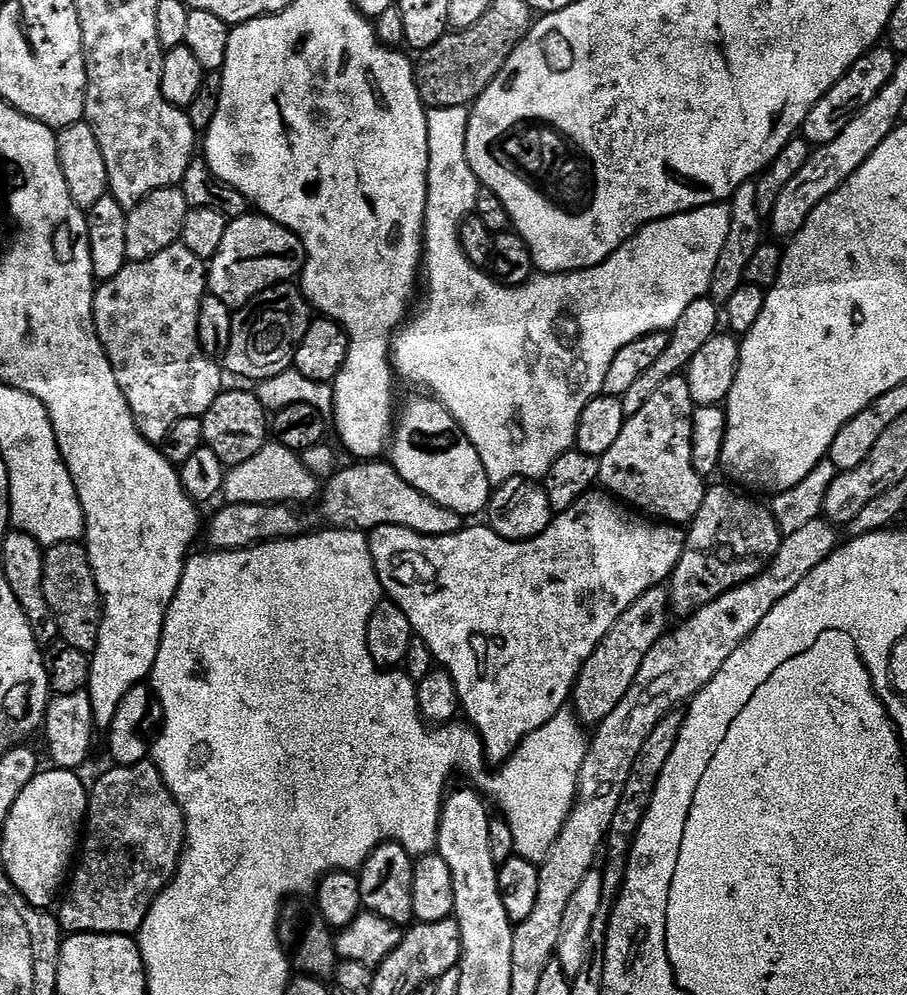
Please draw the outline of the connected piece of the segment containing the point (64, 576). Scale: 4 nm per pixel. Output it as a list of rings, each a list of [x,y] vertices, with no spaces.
[[[83,543],[55,544],[45,551],[42,590],[46,594],[49,613],[60,631],[59,639],[74,646],[74,650],[91,654],[98,642],[102,605],[88,549]]]

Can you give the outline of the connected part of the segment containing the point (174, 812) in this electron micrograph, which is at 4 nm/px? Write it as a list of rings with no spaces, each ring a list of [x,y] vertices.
[[[147,759],[134,766],[112,766],[105,776],[97,778],[96,785],[91,785],[88,794],[88,814],[82,829],[78,859],[70,883],[58,904],[61,929],[68,934],[101,932],[103,936],[132,936],[139,933],[150,906],[172,880],[183,852],[184,811],[178,806],[174,794],[170,794],[155,763]]]

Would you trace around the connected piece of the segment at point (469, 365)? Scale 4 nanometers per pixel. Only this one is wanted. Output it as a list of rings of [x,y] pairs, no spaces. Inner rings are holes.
[[[442,106],[441,108],[429,108],[428,113],[428,145],[430,146],[430,158],[428,159],[428,177],[426,178],[426,210],[424,214],[424,254],[422,257],[422,272],[426,277],[428,276],[428,285],[423,285],[422,292],[424,296],[415,305],[414,318],[409,319],[407,323],[403,325],[402,330],[397,331],[390,349],[390,359],[392,366],[397,377],[400,376],[408,384],[421,384],[424,388],[429,388],[431,395],[435,399],[439,400],[442,406],[446,406],[446,410],[450,410],[452,417],[458,422],[460,429],[466,434],[468,441],[474,446],[474,450],[478,450],[478,458],[482,458],[482,466],[486,470],[486,474],[490,478],[490,482],[493,486],[499,486],[507,482],[510,478],[526,478],[527,480],[539,481],[550,470],[550,466],[554,466],[554,462],[562,454],[573,451],[576,442],[576,431],[578,430],[578,418],[582,418],[582,410],[586,410],[586,406],[592,401],[595,396],[601,395],[604,390],[604,383],[606,382],[606,370],[610,370],[610,362],[614,362],[614,354],[618,354],[618,350],[622,350],[622,346],[630,346],[630,342],[634,342],[638,338],[642,338],[646,334],[651,332],[668,332],[678,322],[678,318],[682,318],[682,314],[686,311],[686,306],[690,306],[690,302],[694,302],[699,296],[708,296],[712,286],[712,275],[714,270],[718,266],[718,254],[722,254],[722,246],[726,246],[726,234],[730,234],[730,214],[732,213],[731,207],[727,203],[722,204],[708,204],[704,208],[695,208],[692,212],[683,212],[677,216],[667,216],[664,220],[653,220],[651,224],[644,225],[640,231],[635,232],[633,236],[626,241],[618,250],[614,250],[614,254],[610,254],[606,259],[598,266],[593,268],[583,268],[580,272],[558,272],[555,274],[536,274],[532,279],[527,280],[525,284],[520,284],[517,288],[507,288],[505,284],[499,284],[498,281],[492,279],[488,275],[487,271],[475,268],[473,264],[466,258],[466,254],[462,250],[460,245],[460,221],[466,216],[471,216],[476,211],[476,195],[480,189],[480,179],[474,174],[474,170],[470,166],[468,161],[468,155],[466,154],[466,130],[468,129],[468,114],[469,109],[465,106]],[[420,324],[424,324],[424,329],[417,334],[416,340],[408,340],[408,336],[412,336],[419,330]]]

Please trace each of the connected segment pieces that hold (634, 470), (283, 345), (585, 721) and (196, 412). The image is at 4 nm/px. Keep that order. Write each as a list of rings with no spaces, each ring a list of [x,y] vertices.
[[[681,374],[674,378],[666,378],[666,382],[662,382],[662,386],[658,386],[653,396],[642,405],[642,410],[638,410],[638,414],[625,419],[622,430],[618,433],[618,439],[610,445],[610,450],[606,450],[604,456],[599,457],[599,483],[603,491],[611,494],[617,501],[657,521],[677,526],[691,524],[702,506],[702,498],[706,491],[705,477],[700,476],[698,470],[694,470],[692,419],[697,407],[690,394],[690,382],[687,375]]]
[[[295,283],[276,284],[262,290],[250,302],[233,311],[230,346],[222,357],[223,367],[229,373],[232,371],[234,375],[251,382],[282,374],[293,367],[292,359],[298,342],[302,342],[302,334],[306,334],[313,319],[314,309]]]
[[[657,586],[646,590],[646,594],[638,597],[621,614],[618,622],[614,622],[614,626],[606,634],[604,641],[597,646],[596,653],[580,667],[580,674],[576,677],[576,685],[572,688],[570,704],[576,713],[576,719],[580,721],[581,725],[595,726],[602,723],[610,714],[610,710],[614,710],[614,706],[618,706],[618,702],[622,702],[622,698],[626,698],[626,690],[630,690],[632,679],[638,674],[646,654],[650,654],[653,646],[669,631],[668,616],[670,617],[669,589],[664,586]]]
[[[177,242],[166,246],[162,254],[154,254],[154,258],[125,264],[114,278],[103,281],[92,297],[94,326],[114,370],[114,378],[118,378],[118,386],[122,386],[122,394],[134,414],[138,430],[151,444],[159,445],[164,441],[174,422],[191,416],[203,418],[206,410],[214,406],[214,398],[225,391],[225,373],[221,365],[205,354],[198,338],[198,306],[207,286],[205,261]]]

